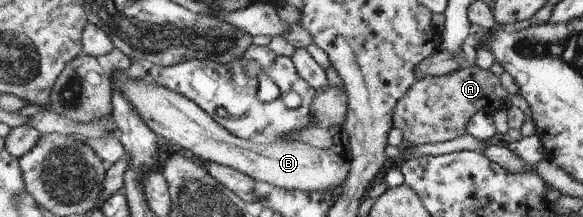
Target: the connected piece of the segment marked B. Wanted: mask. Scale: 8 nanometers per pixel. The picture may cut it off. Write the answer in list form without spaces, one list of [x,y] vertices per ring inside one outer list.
[[[115,69],[111,73],[110,84],[115,86],[115,90],[119,90],[129,106],[136,108],[139,118],[159,137],[168,140],[168,143],[179,145],[182,150],[192,155],[194,158],[200,159],[202,162],[217,162],[217,164],[229,166],[242,172],[255,182],[265,182],[271,185],[279,186],[287,190],[303,190],[305,192],[331,192],[336,195],[339,188],[344,185],[348,175],[350,174],[350,162],[348,156],[335,154],[331,150],[321,150],[303,142],[285,140],[279,143],[257,143],[252,140],[237,138],[228,130],[225,130],[220,124],[217,124],[207,112],[197,106],[195,102],[186,98],[182,94],[169,90],[165,86],[161,86],[148,77],[142,80],[135,80],[128,76],[126,70]]]

